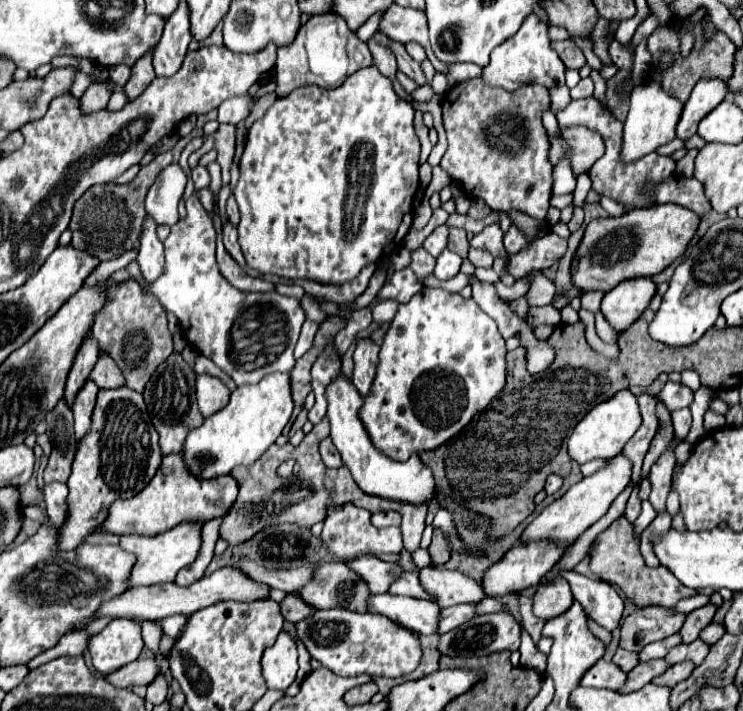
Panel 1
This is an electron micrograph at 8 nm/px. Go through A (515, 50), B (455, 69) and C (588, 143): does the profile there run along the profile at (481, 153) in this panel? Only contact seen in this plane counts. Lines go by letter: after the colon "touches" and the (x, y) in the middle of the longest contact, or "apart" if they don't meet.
A: touches (513, 89)
B: touches (464, 80)
C: touches (550, 150)

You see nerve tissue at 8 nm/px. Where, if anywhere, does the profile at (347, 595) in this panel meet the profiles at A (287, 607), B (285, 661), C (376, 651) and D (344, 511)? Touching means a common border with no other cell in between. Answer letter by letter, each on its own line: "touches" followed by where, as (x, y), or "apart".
A: touches (306, 601)
B: apart
C: touches (343, 607)
D: touches (341, 560)

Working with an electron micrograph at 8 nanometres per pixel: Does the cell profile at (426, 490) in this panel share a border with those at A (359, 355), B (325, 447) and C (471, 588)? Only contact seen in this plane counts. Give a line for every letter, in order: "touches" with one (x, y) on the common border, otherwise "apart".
A: touches (356, 388)
B: touches (337, 450)
C: apart

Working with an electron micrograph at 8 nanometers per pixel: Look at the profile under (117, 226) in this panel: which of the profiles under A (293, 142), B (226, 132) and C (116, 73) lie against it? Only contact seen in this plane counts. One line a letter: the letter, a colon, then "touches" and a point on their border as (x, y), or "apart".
A: apart
B: apart
C: apart

